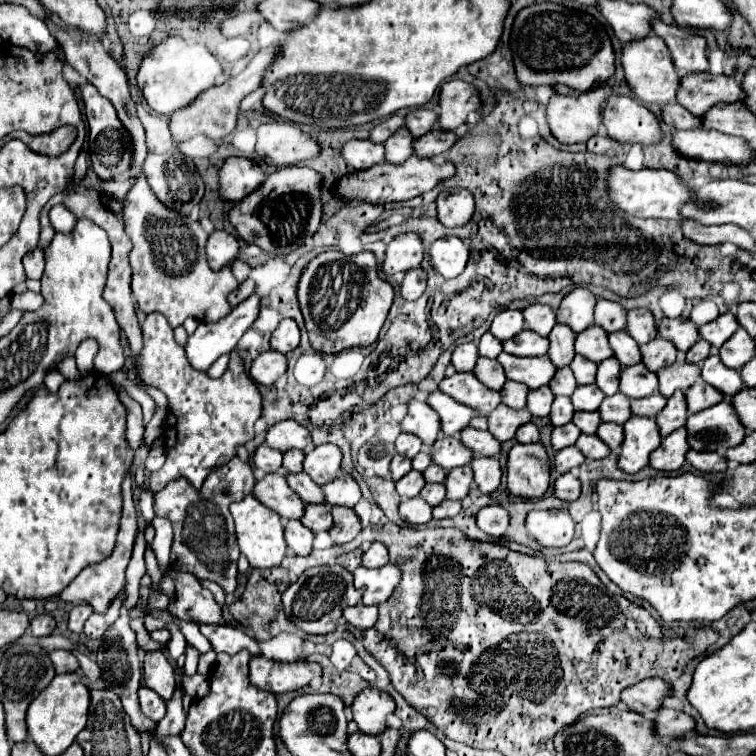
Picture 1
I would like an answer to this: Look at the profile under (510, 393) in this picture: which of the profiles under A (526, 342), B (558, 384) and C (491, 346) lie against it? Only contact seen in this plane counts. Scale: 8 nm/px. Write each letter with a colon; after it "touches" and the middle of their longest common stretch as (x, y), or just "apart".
A: apart
B: apart
C: apart

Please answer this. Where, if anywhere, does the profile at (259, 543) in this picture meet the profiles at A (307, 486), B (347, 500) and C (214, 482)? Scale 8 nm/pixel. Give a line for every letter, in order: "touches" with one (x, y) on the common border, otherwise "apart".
A: apart
B: apart
C: touches (234, 522)

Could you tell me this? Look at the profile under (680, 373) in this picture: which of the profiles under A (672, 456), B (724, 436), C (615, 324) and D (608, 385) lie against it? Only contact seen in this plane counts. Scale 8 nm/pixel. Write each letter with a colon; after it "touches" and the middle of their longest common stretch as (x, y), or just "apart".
A: apart
B: apart
C: apart
D: apart

